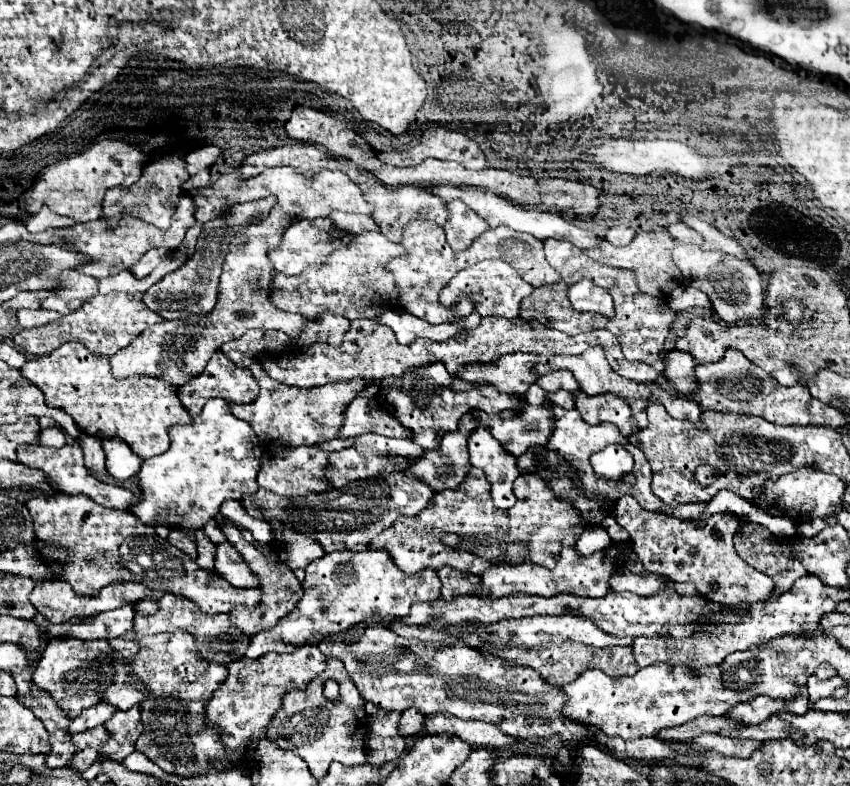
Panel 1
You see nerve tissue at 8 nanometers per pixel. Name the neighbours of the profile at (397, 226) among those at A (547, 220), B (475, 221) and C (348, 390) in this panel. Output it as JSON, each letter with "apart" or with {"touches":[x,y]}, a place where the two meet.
{"A":{"touches":[438,196]},"B":{"touches":[448,215]},"C":"apart"}

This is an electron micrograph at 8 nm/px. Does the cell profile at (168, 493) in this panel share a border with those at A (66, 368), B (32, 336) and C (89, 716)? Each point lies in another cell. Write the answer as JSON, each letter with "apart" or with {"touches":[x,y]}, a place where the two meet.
{"A":{"touches":[169,439]},"B":"apart","C":"apart"}

